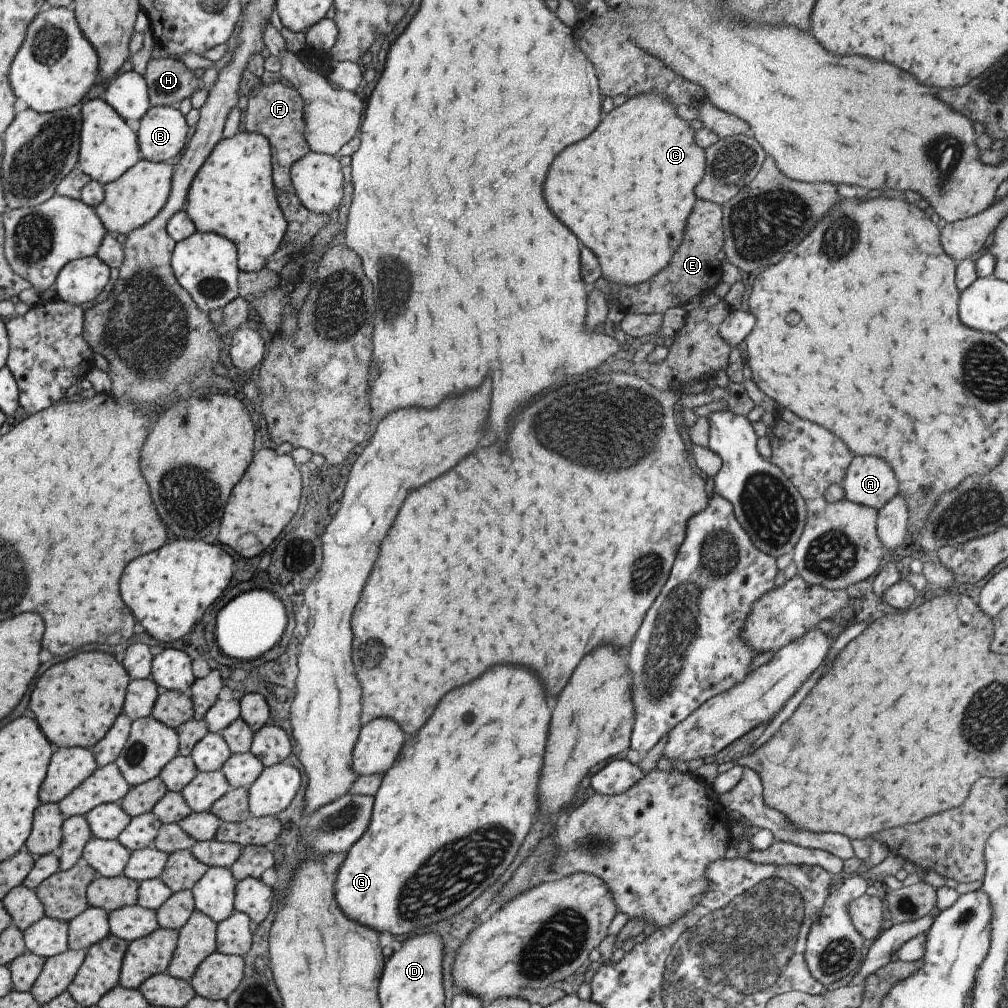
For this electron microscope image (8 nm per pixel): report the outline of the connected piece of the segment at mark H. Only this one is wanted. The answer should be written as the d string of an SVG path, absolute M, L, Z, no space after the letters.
M171 57L150 58L142 75L151 107L170 107L201 87L189 69Z

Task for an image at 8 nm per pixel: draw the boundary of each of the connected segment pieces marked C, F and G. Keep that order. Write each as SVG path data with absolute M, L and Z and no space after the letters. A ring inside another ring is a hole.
M653 91L647 92L647 94L641 94L637 97L628 97L628 99L619 106L619 108L613 107L606 113L605 118L599 122L599 126L583 140L563 148L551 162L551 172L547 170L547 176L545 176L545 182L543 182L543 198L549 206L549 210L555 214L555 218L573 232L573 236L583 244L587 246L599 260L599 266L601 266L601 272L603 272L603 278L607 282L614 282L619 285L634 285L638 282L647 280L650 276L653 276L657 271L660 271L666 265L665 262L669 260L669 256L674 253L677 245L682 239L682 230L685 226L685 221L697 200L694 195L694 186L698 185L698 182L703 178L705 172L705 157L704 149L695 144L693 140L696 125L688 121L677 117L675 115L675 108L669 101L664 101L664 98L657 96Z
M277 81L259 83L252 89L246 105L245 131L263 135L271 149L271 183L277 190L291 184L289 167L309 152L304 139L303 103L294 88L283 86Z
M503 664L491 666L491 670L485 670L485 672L481 674L481 678L475 678L475 680L471 680L471 684L467 682L467 684L463 684L463 686L459 686L459 688L455 688L455 690L451 690L449 694L445 694L445 696L439 700L439 704L435 706L435 710L431 712L431 716L427 718L423 730L419 730L415 736L411 736L411 738L415 738L415 740L407 740L407 742L403 744L403 750L399 752L399 758L395 758L395 764L384 772L382 781L374 794L371 822L369 822L367 830L359 837L359 840L354 842L349 850L347 850L341 868L338 868L336 872L334 899L337 900L339 908L343 910L343 914L347 914L347 918L355 920L357 924L363 924L363 926L369 926L369 928L375 928L375 930L387 930L387 932L393 932L393 934L397 934L397 936L399 936L399 934L407 934L407 932L409 932L409 934L421 934L421 932L425 932L431 924L435 924L435 922L439 922L439 920L445 920L445 918L457 914L474 898L477 898L481 892L485 892L485 890L503 874L505 868L511 864L511 860L515 858L515 854L517 854L517 850L519 850L523 838L525 838L525 835L529 832L529 828L531 828L531 824L535 821L534 818L537 815L535 810L535 808L537 808L537 782L539 782L539 770L541 770L541 764L543 764L543 746L545 746L545 738L547 738L549 712L551 712L551 710L549 710L549 706L547 706L547 702L545 702L545 694L543 694L543 682L541 682L531 670L527 670L527 668L523 668L523 666L503 666Z

